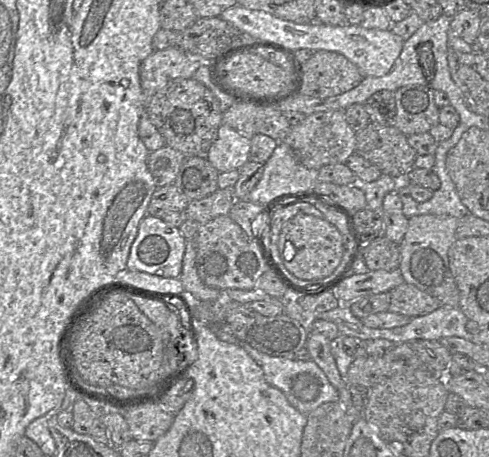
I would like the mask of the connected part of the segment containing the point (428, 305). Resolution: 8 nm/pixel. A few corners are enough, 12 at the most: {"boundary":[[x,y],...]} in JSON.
{"boundary":[[403,282],[388,293],[388,311],[409,317],[440,307],[437,298]]}

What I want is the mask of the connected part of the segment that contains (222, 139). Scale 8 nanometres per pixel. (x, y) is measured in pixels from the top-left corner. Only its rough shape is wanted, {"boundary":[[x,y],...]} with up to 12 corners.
{"boundary":[[222,123],[207,160],[219,173],[249,160],[250,140]]}

